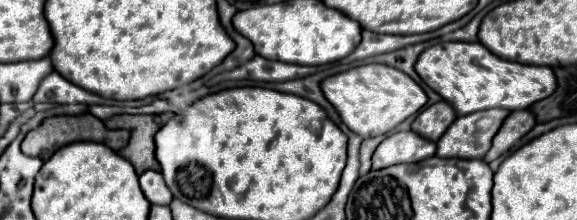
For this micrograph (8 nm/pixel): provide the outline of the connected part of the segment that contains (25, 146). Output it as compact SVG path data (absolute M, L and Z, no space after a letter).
M90 112L78 114L78 116L52 116L52 118L46 118L38 128L34 128L26 134L26 138L22 140L22 152L26 156L36 156L36 158L48 160L58 148L72 144L72 142L80 142L80 140L102 142L102 144L110 146L112 150L120 150L128 142L128 132L126 130L108 130L104 126L104 122L98 120L96 116L92 116Z

